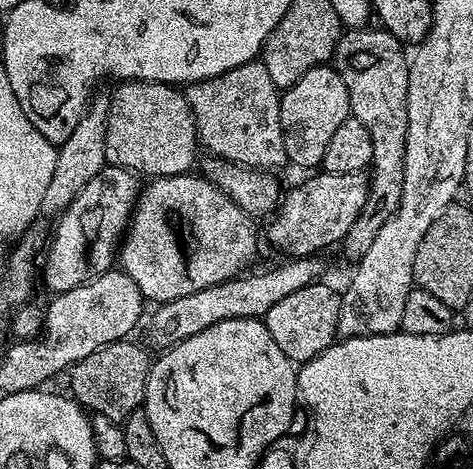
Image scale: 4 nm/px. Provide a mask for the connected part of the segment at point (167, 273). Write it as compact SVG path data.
M187 172L153 179L149 183L151 186L139 193L138 203L130 215L130 224L120 243L120 269L129 276L132 284L136 284L147 303L180 300L180 296L192 296L192 292L200 292L200 288L212 288L212 284L220 284L225 278L236 278L258 254L260 230L254 227L255 219L205 176L195 174Z

